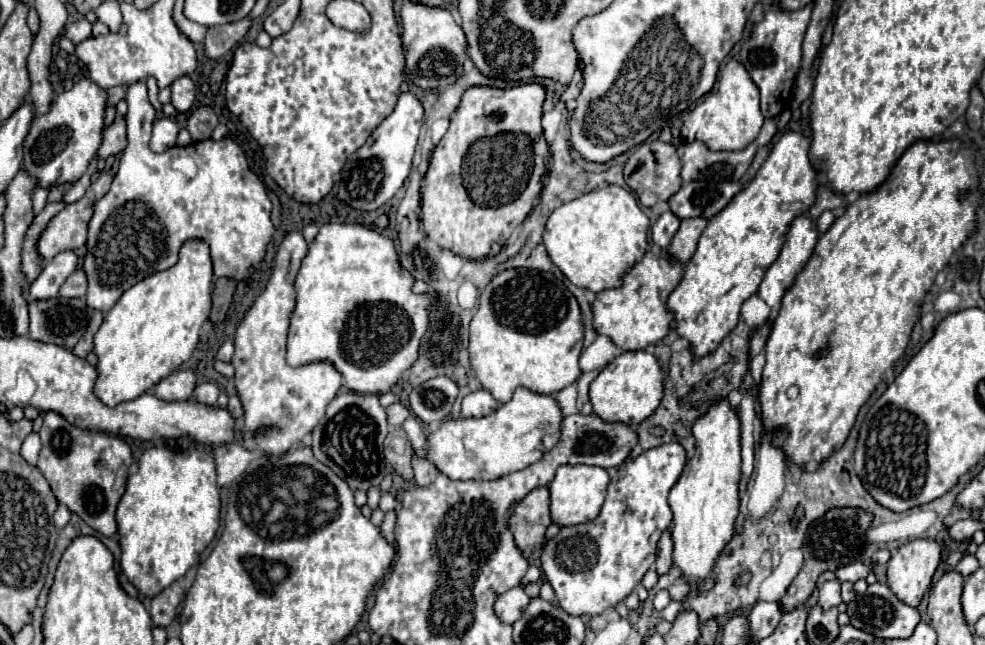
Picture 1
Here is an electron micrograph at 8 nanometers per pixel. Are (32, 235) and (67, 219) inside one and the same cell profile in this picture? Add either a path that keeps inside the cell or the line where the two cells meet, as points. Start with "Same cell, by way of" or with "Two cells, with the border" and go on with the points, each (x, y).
Two cells, with the border (39, 254), (38, 250), (36, 250), (36, 242), (42, 235), (42, 230), (65, 206)

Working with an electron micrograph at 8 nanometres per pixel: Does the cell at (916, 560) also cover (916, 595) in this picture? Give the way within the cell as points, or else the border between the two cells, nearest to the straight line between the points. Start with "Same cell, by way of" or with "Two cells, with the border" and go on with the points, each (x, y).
Same cell, by way of (915, 591)

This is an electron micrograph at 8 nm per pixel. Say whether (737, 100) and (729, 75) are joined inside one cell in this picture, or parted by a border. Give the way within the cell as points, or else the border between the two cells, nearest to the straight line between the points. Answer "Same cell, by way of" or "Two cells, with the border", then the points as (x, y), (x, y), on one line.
Same cell, by way of (744, 87)

